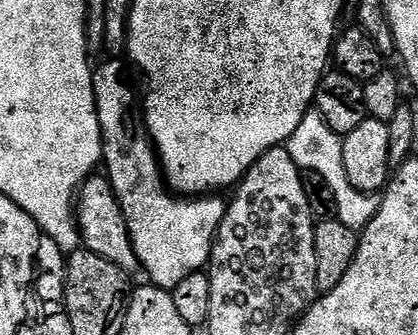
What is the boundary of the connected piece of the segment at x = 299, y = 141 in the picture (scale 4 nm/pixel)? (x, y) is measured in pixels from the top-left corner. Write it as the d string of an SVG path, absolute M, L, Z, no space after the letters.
M311 109L304 117L304 121L296 125L296 133L292 133L292 137L284 146L292 161L296 161L296 165L302 172L320 173L320 177L324 177L324 181L331 187L336 197L336 218L344 225L348 225L348 229L361 233L366 230L372 217L380 213L382 195L358 191L352 185L352 181L348 181L348 173L344 170L342 140L343 136L337 135L330 128L321 113L317 109Z

